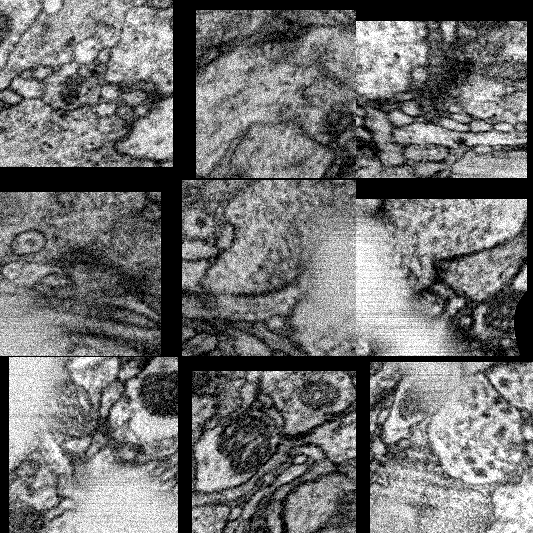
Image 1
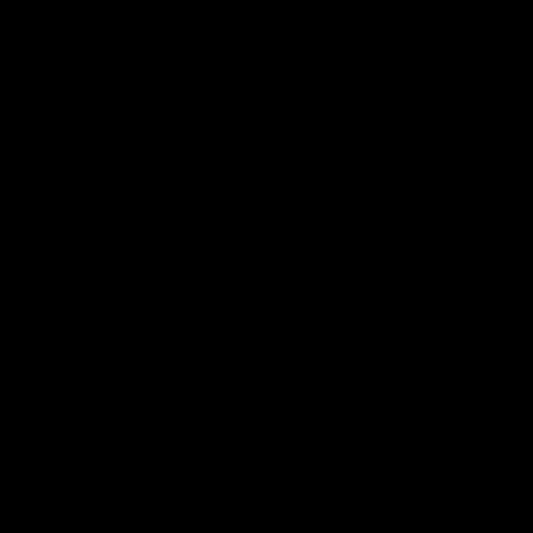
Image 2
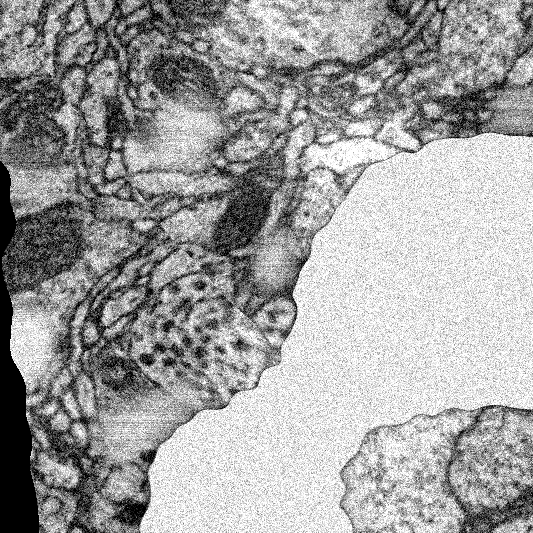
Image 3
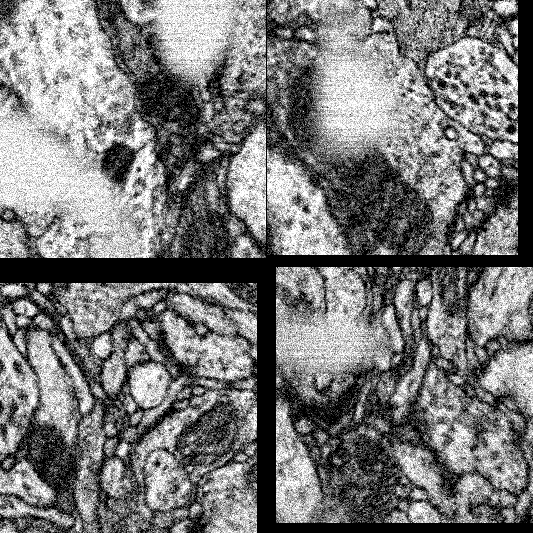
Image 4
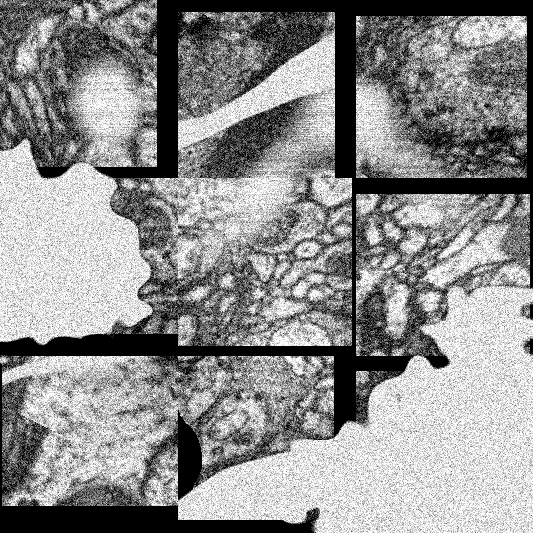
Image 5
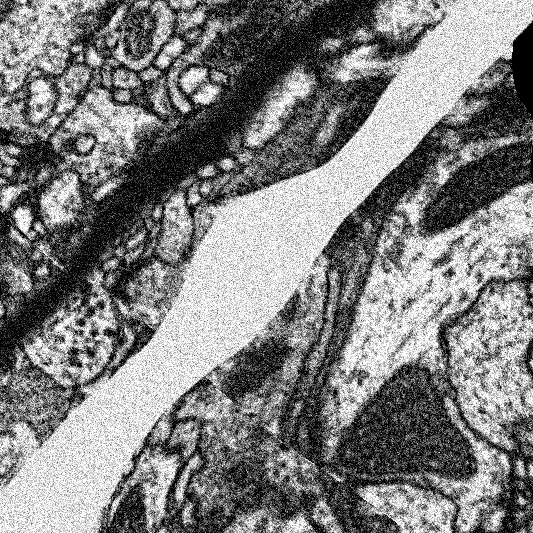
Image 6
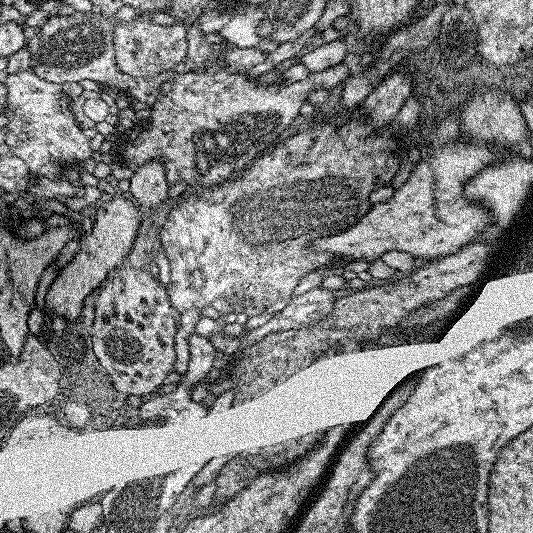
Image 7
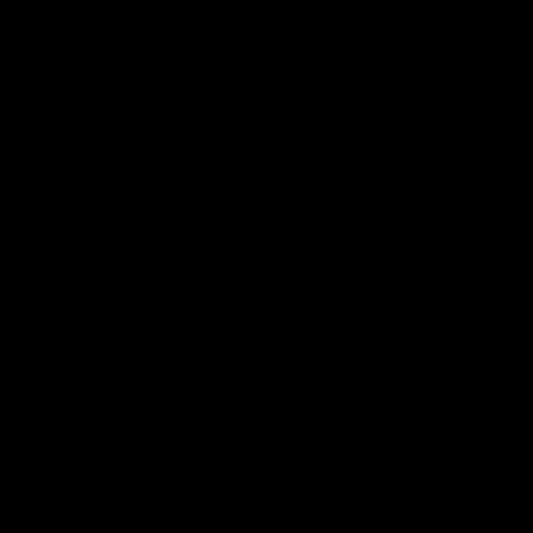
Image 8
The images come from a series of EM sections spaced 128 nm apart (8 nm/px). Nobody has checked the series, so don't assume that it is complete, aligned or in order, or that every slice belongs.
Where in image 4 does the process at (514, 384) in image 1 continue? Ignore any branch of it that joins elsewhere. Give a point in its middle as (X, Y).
(345, 298)

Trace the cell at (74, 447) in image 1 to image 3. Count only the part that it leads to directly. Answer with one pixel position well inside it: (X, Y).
(303, 136)

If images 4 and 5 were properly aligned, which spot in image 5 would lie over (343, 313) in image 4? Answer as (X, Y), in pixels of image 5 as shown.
(503, 29)

